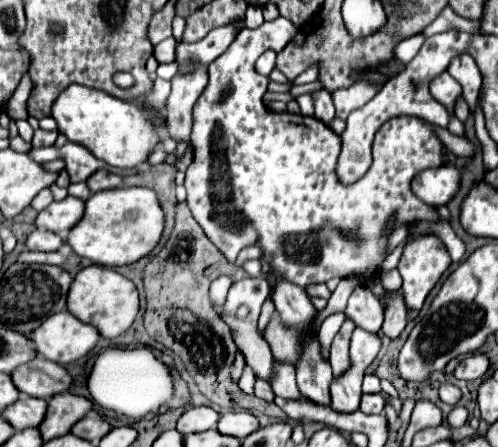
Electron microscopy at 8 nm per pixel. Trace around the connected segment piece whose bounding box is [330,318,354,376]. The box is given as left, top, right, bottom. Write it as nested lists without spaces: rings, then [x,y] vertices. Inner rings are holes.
[[[346,318],[346,322],[342,324],[342,328],[338,330],[338,334],[332,340],[330,346],[330,364],[334,368],[334,376],[340,376],[348,366],[348,344],[350,344],[350,334],[354,330],[354,322]]]

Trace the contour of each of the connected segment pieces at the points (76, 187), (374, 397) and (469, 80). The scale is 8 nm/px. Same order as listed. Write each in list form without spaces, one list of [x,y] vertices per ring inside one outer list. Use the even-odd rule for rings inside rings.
[[[85,182],[71,183],[68,188],[68,194],[86,201],[91,195]]]
[[[364,394],[360,402],[360,410],[364,414],[382,414],[384,398],[380,394]]]
[[[462,54],[452,60],[452,64],[448,66],[448,74],[460,82],[462,94],[464,94],[470,110],[474,110],[478,92],[482,88],[482,74],[480,74],[476,62],[468,54]]]

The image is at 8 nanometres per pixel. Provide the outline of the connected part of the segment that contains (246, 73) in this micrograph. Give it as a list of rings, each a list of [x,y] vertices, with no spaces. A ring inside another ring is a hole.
[[[232,44],[230,50],[226,50],[220,58],[216,58],[210,68],[208,68],[208,74],[210,74],[210,80],[208,80],[208,86],[206,90],[202,92],[202,96],[198,98],[196,106],[194,106],[194,124],[192,124],[192,146],[194,146],[194,160],[192,164],[188,166],[186,170],[186,180],[184,180],[184,186],[188,190],[188,206],[192,210],[192,216],[194,220],[202,226],[204,234],[212,240],[212,244],[224,254],[224,258],[232,264],[238,256],[238,252],[246,246],[258,246],[262,248],[262,258],[268,262],[272,273],[268,279],[270,290],[272,291],[278,278],[284,278],[284,280],[290,280],[298,286],[306,286],[306,284],[312,284],[312,282],[328,282],[330,278],[334,276],[348,276],[348,274],[358,274],[362,276],[366,282],[374,278],[374,272],[376,268],[382,264],[382,260],[386,258],[384,254],[384,248],[386,248],[386,238],[382,238],[382,228],[386,224],[386,220],[396,214],[396,224],[398,226],[406,226],[414,220],[438,220],[441,216],[432,209],[428,204],[424,204],[422,200],[418,200],[412,190],[410,190],[410,180],[426,170],[426,168],[438,168],[442,164],[442,158],[440,158],[440,150],[442,150],[442,142],[436,138],[436,134],[426,126],[422,124],[420,118],[414,118],[414,116],[396,116],[396,118],[390,118],[388,122],[382,124],[382,128],[376,132],[376,138],[374,138],[374,162],[370,166],[370,170],[366,172],[364,178],[360,178],[360,182],[354,182],[352,186],[344,186],[338,178],[336,178],[336,158],[340,156],[340,136],[334,134],[324,122],[312,118],[312,116],[302,116],[302,114],[278,114],[278,112],[272,112],[264,106],[262,97],[267,91],[270,79],[266,76],[260,76],[256,70],[254,70],[254,62],[256,58],[248,56],[246,50],[242,50],[240,44]]]

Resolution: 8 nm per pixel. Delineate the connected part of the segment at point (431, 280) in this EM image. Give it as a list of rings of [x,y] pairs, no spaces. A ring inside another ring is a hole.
[[[420,236],[404,242],[398,272],[402,276],[402,296],[408,310],[420,310],[428,292],[450,266],[450,256],[436,236]]]

